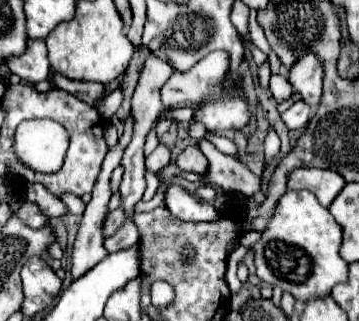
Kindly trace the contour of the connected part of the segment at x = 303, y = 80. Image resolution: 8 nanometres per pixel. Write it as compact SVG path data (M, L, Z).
M315 53L303 55L291 65L287 81L293 87L293 91L301 93L303 101L309 107L317 109L323 93L323 61L319 61Z

